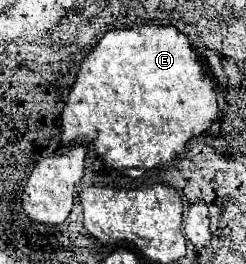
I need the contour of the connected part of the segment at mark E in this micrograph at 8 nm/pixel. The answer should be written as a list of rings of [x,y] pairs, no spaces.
[[[140,24],[140,26],[132,26],[132,28],[114,28],[114,30],[108,30],[100,38],[100,42],[82,60],[82,64],[78,68],[78,74],[76,74],[76,80],[74,80],[74,84],[70,88],[72,88],[72,98],[70,98],[70,102],[66,102],[66,106],[62,110],[62,116],[60,116],[60,144],[68,144],[74,138],[86,136],[86,138],[90,138],[94,142],[96,152],[104,160],[104,164],[108,164],[109,167],[131,178],[140,178],[146,170],[156,168],[158,164],[164,164],[164,162],[172,160],[174,156],[178,156],[184,150],[184,144],[192,136],[198,136],[198,134],[206,132],[212,126],[212,122],[216,122],[220,118],[220,108],[218,108],[218,102],[216,102],[214,82],[212,82],[212,78],[208,78],[204,74],[204,70],[200,66],[200,60],[198,60],[196,52],[190,46],[188,36],[182,34],[182,32],[178,32],[174,26]]]

